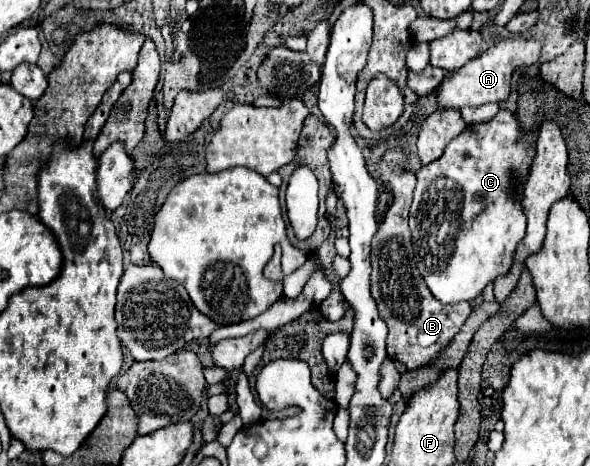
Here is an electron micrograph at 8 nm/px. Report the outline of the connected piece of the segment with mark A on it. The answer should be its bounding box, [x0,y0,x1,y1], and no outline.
[438,37,542,109]

